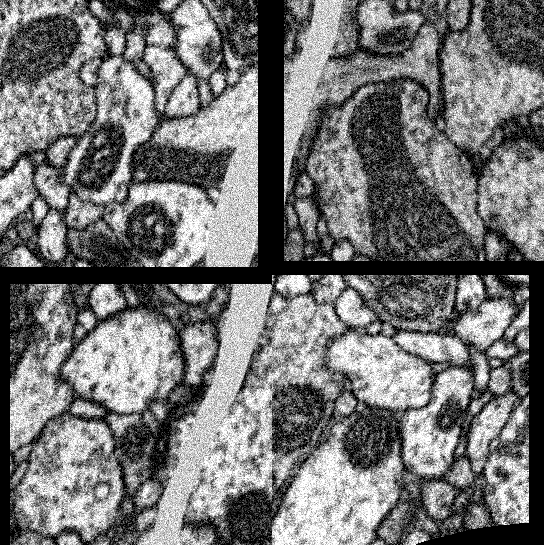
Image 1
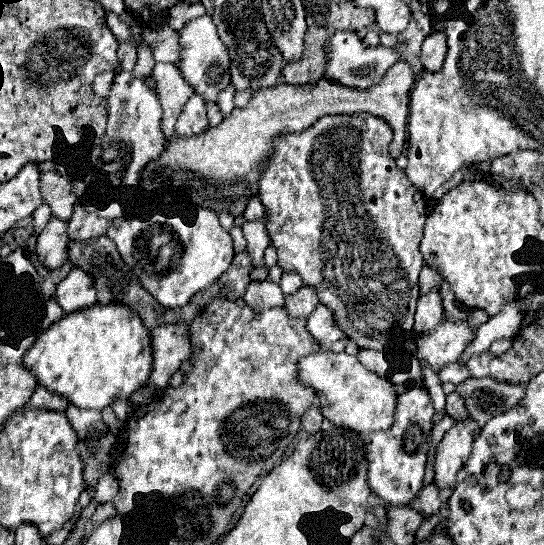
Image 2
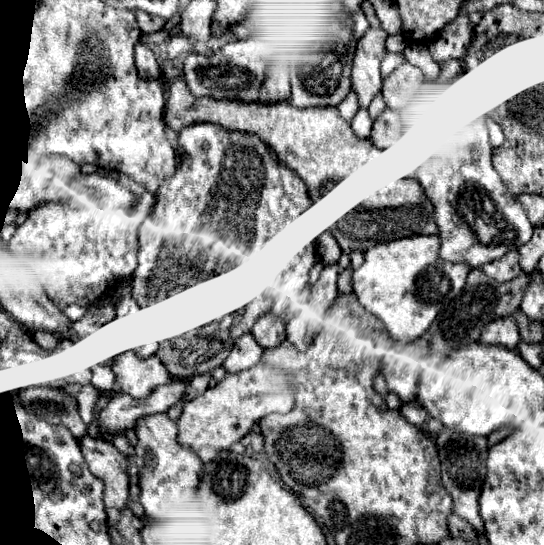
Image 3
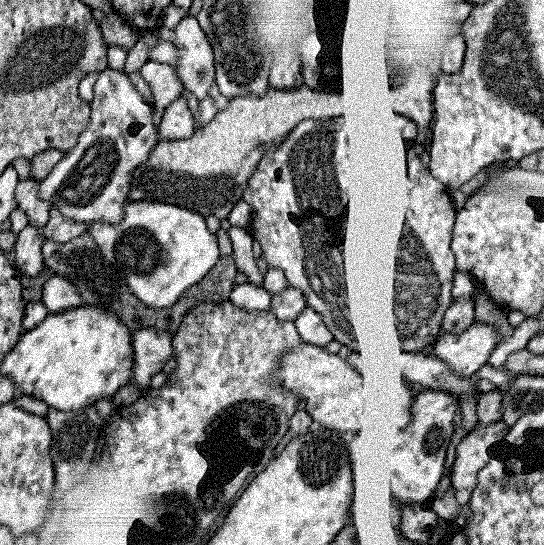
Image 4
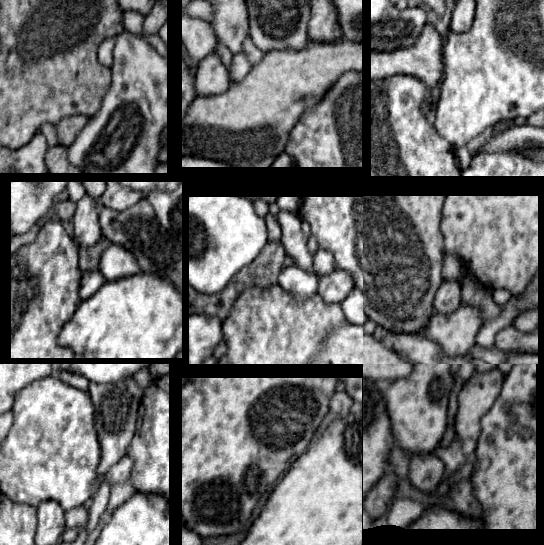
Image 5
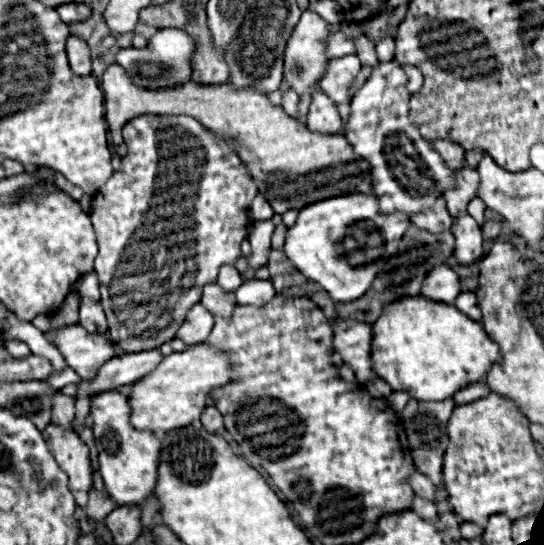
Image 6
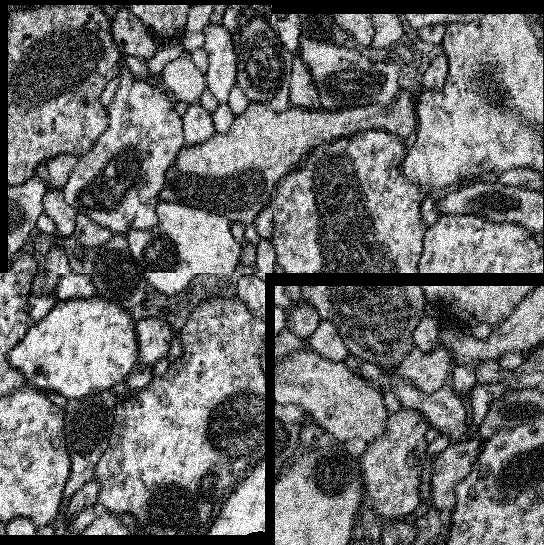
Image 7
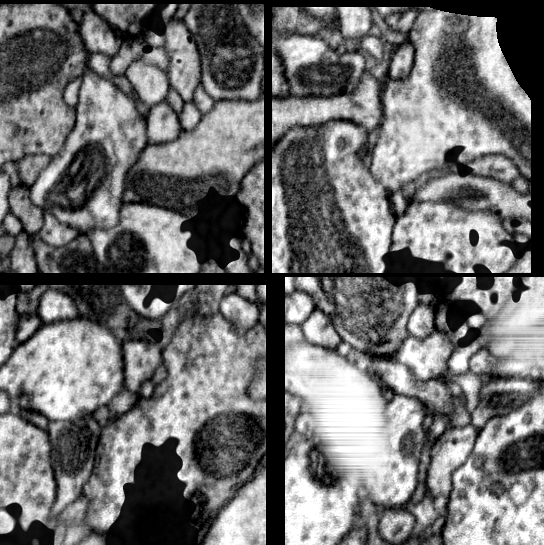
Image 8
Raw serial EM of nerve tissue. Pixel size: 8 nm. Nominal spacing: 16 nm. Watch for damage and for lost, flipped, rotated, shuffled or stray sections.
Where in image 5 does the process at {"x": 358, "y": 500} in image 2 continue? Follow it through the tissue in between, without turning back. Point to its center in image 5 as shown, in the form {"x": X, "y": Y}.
{"x": 326, "y": 505}

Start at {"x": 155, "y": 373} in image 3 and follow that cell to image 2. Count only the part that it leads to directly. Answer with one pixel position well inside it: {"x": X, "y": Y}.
{"x": 441, "y": 348}

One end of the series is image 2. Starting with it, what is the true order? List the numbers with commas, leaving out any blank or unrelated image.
2, 1, 6, 4, 5, 8, 3, 7

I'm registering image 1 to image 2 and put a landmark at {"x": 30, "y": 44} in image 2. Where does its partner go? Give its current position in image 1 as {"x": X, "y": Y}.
{"x": 13, "y": 37}

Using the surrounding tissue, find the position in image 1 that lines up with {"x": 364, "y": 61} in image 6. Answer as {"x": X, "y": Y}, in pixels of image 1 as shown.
{"x": 139, "y": 51}

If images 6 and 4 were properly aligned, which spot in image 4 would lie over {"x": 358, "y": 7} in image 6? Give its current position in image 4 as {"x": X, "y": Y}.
{"x": 141, "y": 14}

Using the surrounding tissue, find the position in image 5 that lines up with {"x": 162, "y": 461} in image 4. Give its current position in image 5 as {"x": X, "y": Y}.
{"x": 208, "y": 446}

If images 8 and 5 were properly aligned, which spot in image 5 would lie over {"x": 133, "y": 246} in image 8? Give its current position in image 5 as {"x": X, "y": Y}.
{"x": 193, "y": 229}

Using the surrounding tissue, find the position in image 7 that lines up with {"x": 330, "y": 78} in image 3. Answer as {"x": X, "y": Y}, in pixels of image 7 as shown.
{"x": 257, "y": 73}

